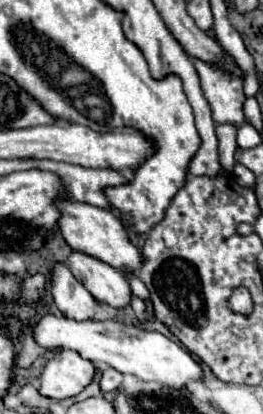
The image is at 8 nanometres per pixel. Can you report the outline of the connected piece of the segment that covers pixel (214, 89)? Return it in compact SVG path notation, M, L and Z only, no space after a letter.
M196 59L194 67L200 75L200 85L212 109L214 121L242 125L244 123L242 103L246 99L242 91L242 79L202 59Z

